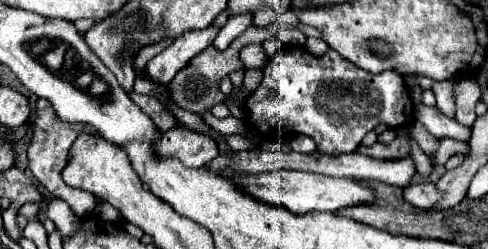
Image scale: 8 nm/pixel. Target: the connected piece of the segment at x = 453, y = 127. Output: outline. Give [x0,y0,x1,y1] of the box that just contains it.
[416,104,472,140]

